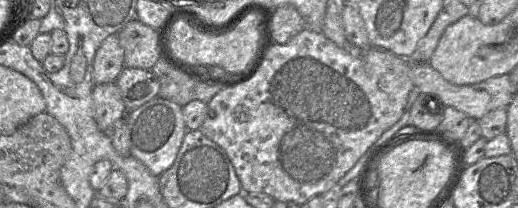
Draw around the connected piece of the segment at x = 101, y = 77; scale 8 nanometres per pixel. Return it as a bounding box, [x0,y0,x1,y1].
[92,34,124,84]

